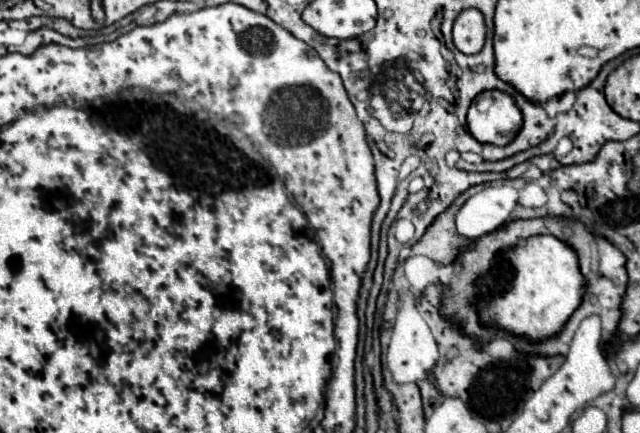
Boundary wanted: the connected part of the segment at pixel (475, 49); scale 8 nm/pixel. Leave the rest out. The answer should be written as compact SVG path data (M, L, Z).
M464 10L454 22L454 44L464 54L478 54L486 40L484 16L480 10Z

